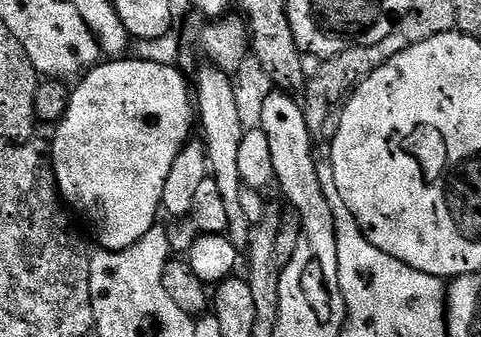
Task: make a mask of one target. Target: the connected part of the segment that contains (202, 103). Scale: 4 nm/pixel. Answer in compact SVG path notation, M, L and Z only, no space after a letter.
M206 65L197 75L197 89L195 88L195 105L199 125L203 127L204 148L210 172L217 181L217 187L224 198L225 213L228 214L226 234L235 248L246 250L251 242L253 225L245 217L241 206L240 193L242 183L238 172L238 150L245 124L239 119L235 86L230 74L214 65Z

